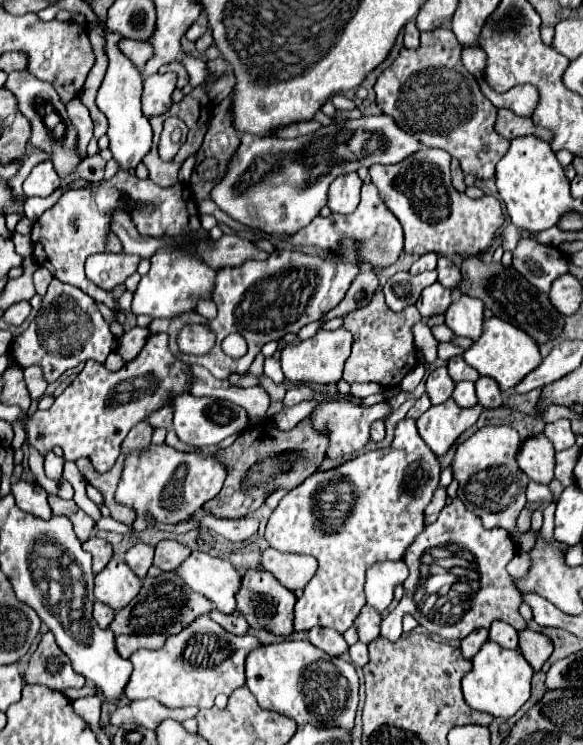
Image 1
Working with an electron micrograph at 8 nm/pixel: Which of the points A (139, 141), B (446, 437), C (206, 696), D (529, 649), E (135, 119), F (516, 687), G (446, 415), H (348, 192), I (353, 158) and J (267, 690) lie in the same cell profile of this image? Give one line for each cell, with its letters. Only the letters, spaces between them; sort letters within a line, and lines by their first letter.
A E
B G
C
D
F
H
I
J

